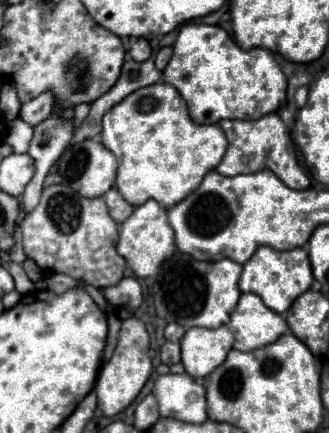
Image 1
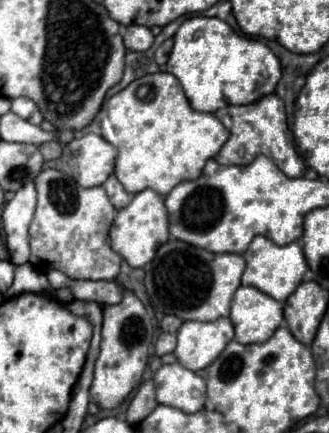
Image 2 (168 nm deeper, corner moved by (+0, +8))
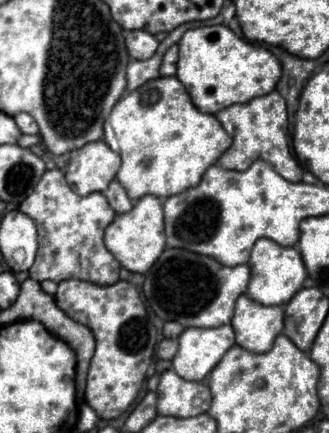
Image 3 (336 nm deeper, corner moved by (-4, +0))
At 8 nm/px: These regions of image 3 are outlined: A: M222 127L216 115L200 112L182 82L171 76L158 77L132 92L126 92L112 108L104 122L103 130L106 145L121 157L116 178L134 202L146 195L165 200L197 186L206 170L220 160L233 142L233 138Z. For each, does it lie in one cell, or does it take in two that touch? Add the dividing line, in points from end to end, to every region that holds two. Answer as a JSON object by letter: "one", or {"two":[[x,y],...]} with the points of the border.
{"A":"one"}

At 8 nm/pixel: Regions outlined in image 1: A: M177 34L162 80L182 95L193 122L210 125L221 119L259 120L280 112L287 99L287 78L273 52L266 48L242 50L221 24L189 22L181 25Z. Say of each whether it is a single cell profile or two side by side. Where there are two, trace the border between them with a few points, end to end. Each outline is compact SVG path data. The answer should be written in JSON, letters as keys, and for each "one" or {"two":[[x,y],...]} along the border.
{"A":"one"}

